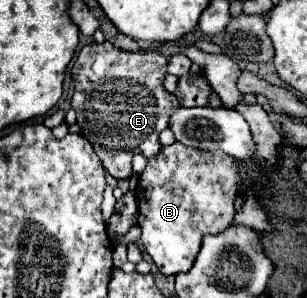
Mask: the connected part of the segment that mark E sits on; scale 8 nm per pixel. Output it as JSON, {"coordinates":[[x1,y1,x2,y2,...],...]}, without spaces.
{"coordinates":[[109,41,97,45,87,45,79,51,77,61,73,63,71,75,75,81,75,93,71,99,71,107,77,113,77,125,81,127,81,135,93,145,97,157,101,159,103,167,115,179,129,179,131,177,131,157,141,153,145,157,155,157,161,151,161,143,157,135,167,127,167,91,163,89,163,77,153,75,153,59,163,59,163,53,157,49,141,49,141,51,125,51]]}

